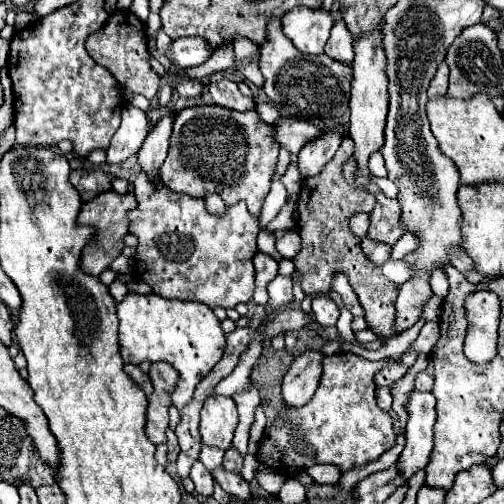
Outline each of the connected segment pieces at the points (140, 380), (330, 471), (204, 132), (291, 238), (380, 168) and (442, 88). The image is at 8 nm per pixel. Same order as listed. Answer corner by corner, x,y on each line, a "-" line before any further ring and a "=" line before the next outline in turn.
126,364
124,366
124,372
146,392
146,394
150,394
152,392
152,384
150,384
150,378
148,378
148,374
144,374
138,366
134,366
134,364
=
314,464
314,466
306,468
306,472
318,484
336,484
340,478
340,470
336,466
330,466
330,464
=
216,104
184,108
174,116
170,150
160,168
160,178
170,190
194,198
218,194
228,206
246,202
248,212
260,218
280,150
274,134
276,128
262,122
256,110
236,112
=
290,228
278,242
276,242
276,248
278,252
284,256
284,258
294,258
298,252
300,252
300,234
296,228
=
374,152
374,154
370,156
368,168
372,170
374,176
380,176
380,178
386,178
386,176
388,176
388,170
384,168
384,160
382,160
382,154
380,154
380,152
=
442,62
442,64
438,64
436,76
430,82
428,98
434,100
436,96
444,96
446,94
446,88
448,88
448,66
446,66
446,62

